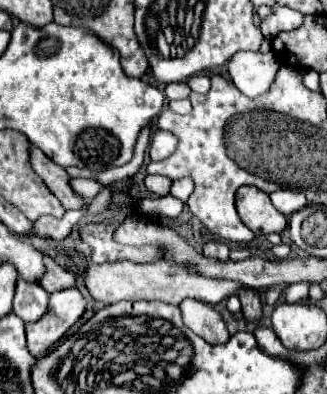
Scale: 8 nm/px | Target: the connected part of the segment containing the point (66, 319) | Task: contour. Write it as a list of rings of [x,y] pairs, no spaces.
[[[77,288],[53,292],[49,296],[49,308],[45,316],[33,324],[27,324],[27,346],[29,352],[39,358],[43,356],[85,312],[85,298]]]

